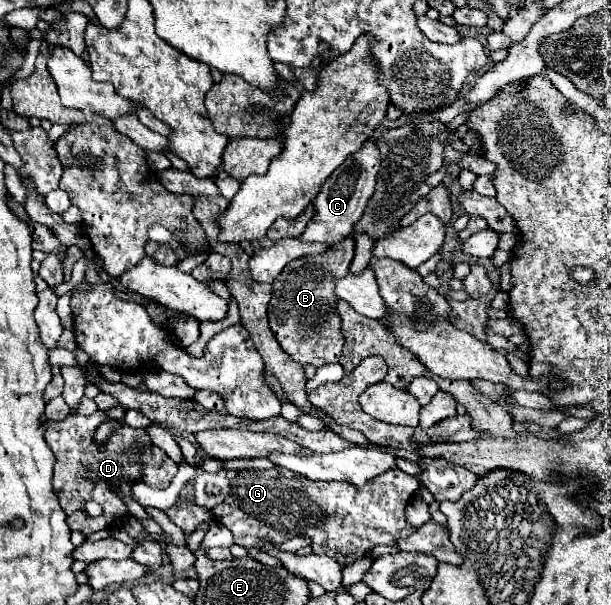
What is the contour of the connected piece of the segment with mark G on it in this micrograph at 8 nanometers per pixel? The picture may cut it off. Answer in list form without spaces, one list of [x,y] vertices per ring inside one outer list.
[[[270,468],[270,470],[238,470],[230,474],[230,496],[214,506],[214,516],[220,520],[232,534],[234,544],[242,548],[262,548],[260,542],[272,540],[276,544],[282,544],[288,538],[294,536],[310,536],[312,538],[312,550],[314,554],[326,554],[334,560],[338,560],[342,566],[352,564],[354,560],[366,556],[374,546],[396,546],[396,540],[410,536],[416,532],[414,526],[406,520],[406,506],[412,500],[414,492],[418,490],[418,482],[414,476],[404,474],[400,468],[390,468],[388,472],[372,478],[368,484],[356,488],[356,484],[350,482],[316,482],[308,480],[306,476],[300,476],[298,472],[286,470],[286,468]]]

